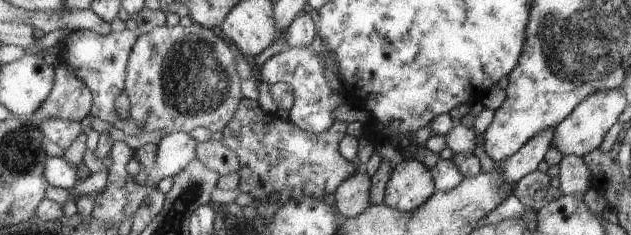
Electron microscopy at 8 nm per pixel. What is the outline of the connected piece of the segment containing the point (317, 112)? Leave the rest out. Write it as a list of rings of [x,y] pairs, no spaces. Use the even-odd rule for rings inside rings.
[[[289,47],[285,52],[269,58],[259,68],[259,78],[263,84],[267,83],[271,86],[277,82],[284,82],[292,89],[294,106],[286,113],[285,117],[297,128],[309,133],[321,134],[328,131],[336,121],[333,112],[339,106],[351,103],[348,97],[343,98],[341,94],[337,94],[335,90],[329,88],[327,78],[323,74],[323,60],[319,58],[312,47]]]

